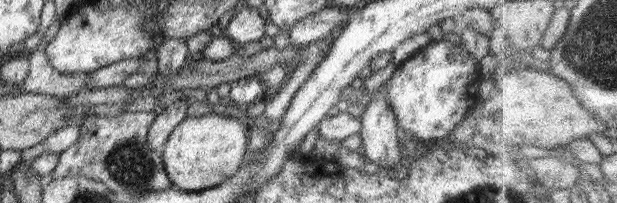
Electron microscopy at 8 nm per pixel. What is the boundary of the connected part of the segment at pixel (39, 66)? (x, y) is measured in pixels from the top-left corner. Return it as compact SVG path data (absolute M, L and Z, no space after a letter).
M58 19L54 20L40 44L36 46L37 50L27 55L29 71L25 81L18 85L21 93L45 94L63 99L86 89L89 73L57 73L47 59L46 48L59 33L60 25Z

